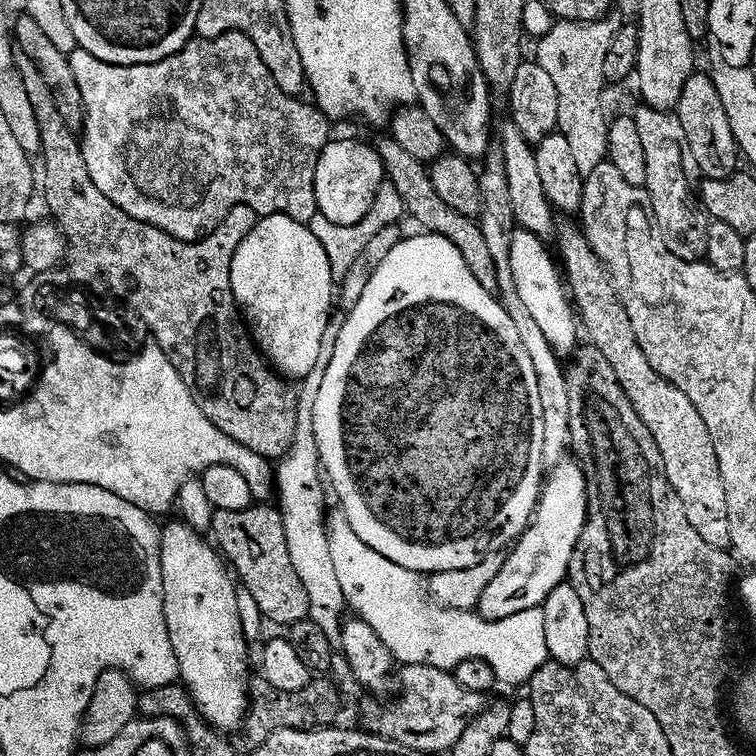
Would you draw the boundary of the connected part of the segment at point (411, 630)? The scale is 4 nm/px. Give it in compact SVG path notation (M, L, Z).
M339 504L331 505L325 511L324 529L328 538L326 554L335 569L345 605L350 610L356 611L353 613L378 635L397 663L434 665L445 670L453 670L466 659L478 658L492 668L497 681L505 680L508 684L523 685L531 680L532 675L549 659L543 629L543 610L540 606L518 610L501 620L487 620L471 609L449 606L435 606L433 609L426 604L423 594L420 593L423 577L368 549L349 526L349 518Z

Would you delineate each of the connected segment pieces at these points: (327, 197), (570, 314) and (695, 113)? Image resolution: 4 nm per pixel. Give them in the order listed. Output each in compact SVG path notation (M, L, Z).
M344 136L341 140L330 138L326 146L318 154L318 162L314 166L314 198L316 199L316 211L330 219L331 222L350 226L358 222L370 210L372 204L377 203L376 191L380 188L380 183L385 183L386 175L383 160L367 140L351 140Z
M516 231L510 238L510 274L526 310L530 310L530 315L533 316L534 322L538 322L542 334L546 334L550 346L556 349L557 353L568 354L578 344L578 320L566 291L565 281L558 271L557 261L554 256L552 261L551 254L544 249L544 243L541 237L532 232Z
M696 70L690 78L686 78L686 86L682 86L674 111L686 134L689 159L701 170L700 174L710 180L731 176L737 169L740 151L730 130L730 118L726 118L722 98L718 98L718 90L707 71Z

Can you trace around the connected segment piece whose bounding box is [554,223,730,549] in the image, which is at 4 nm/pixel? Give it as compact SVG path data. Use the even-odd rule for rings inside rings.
M575 223L573 224L564 224L561 228L559 225L555 229L554 237L556 236L556 244L560 247L559 259L563 273L566 275L571 299L578 309L578 320L582 325L583 335L584 332L588 335L585 336L587 343L602 350L602 354L606 354L606 362L610 362L610 367L614 369L614 378L618 378L618 386L622 386L630 406L634 406L638 418L642 418L646 430L650 432L650 438L654 440L654 446L658 448L658 454L662 458L666 478L670 486L674 486L674 494L682 498L682 510L686 510L686 518L690 526L694 526L695 532L705 542L710 542L710 546L727 549L730 545L730 514L726 514L726 490L722 482L718 458L714 454L714 442L706 430L706 424L702 422L702 414L694 410L694 402L690 402L690 398L686 398L686 394L682 394L678 386L662 378L662 374L658 374L658 370L650 366L646 354L642 354L642 346L638 346L638 338L634 334L633 327L630 326L629 315L623 309L615 287L609 280L607 269L591 249L590 242L587 241L581 229Z

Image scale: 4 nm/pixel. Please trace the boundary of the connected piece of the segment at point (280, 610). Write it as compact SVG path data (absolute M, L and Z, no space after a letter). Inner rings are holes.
M256 502L253 503L250 508L243 508L242 510L238 510L237 512L222 512L219 510L213 511L212 514L212 523L210 525L210 532L213 532L216 535L215 543L218 545L219 551L222 553L223 559L227 561L229 565L234 569L235 575L238 577L240 575L239 583L242 585L244 583L244 588L248 591L248 596L250 599L256 603L256 608L261 612L262 615L265 616L268 620L273 620L276 624L281 624L281 626L287 626L293 624L294 622L298 622L299 620L307 620L308 617L308 602L307 602L307 594L306 587L302 586L302 581L298 578L298 574L294 572L293 563L290 562L289 551L286 546L286 535L283 534L283 522L278 522L278 518L281 516L280 514L274 514L274 506L269 506L264 502Z

